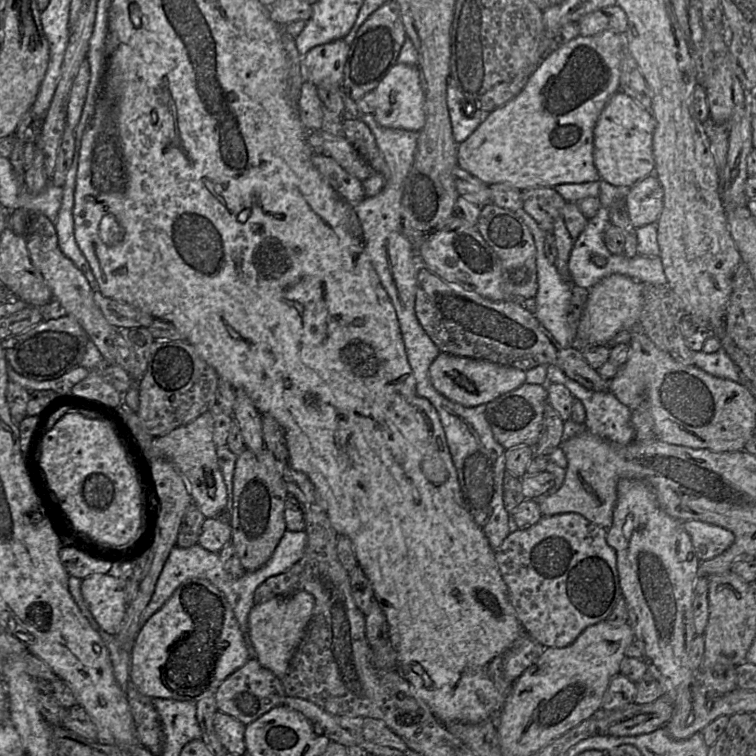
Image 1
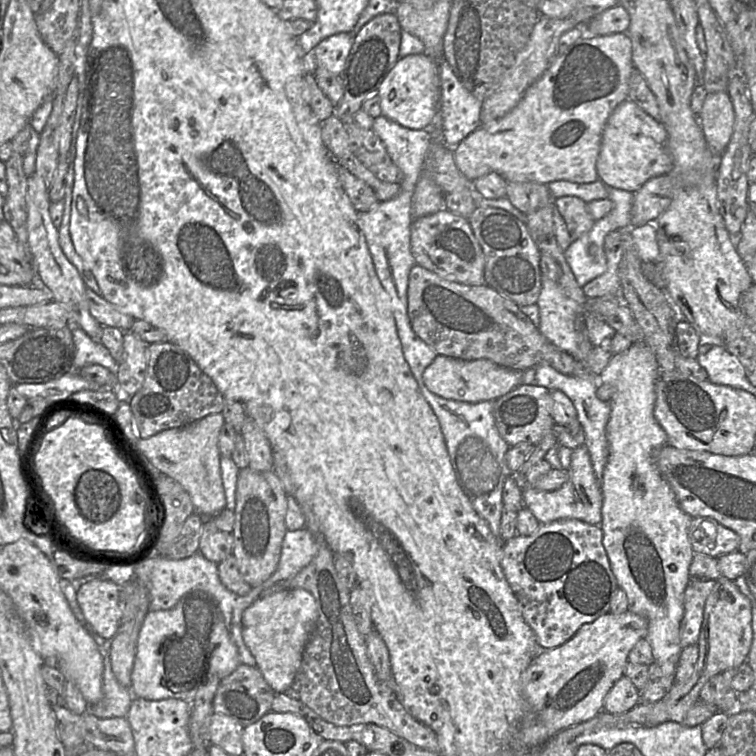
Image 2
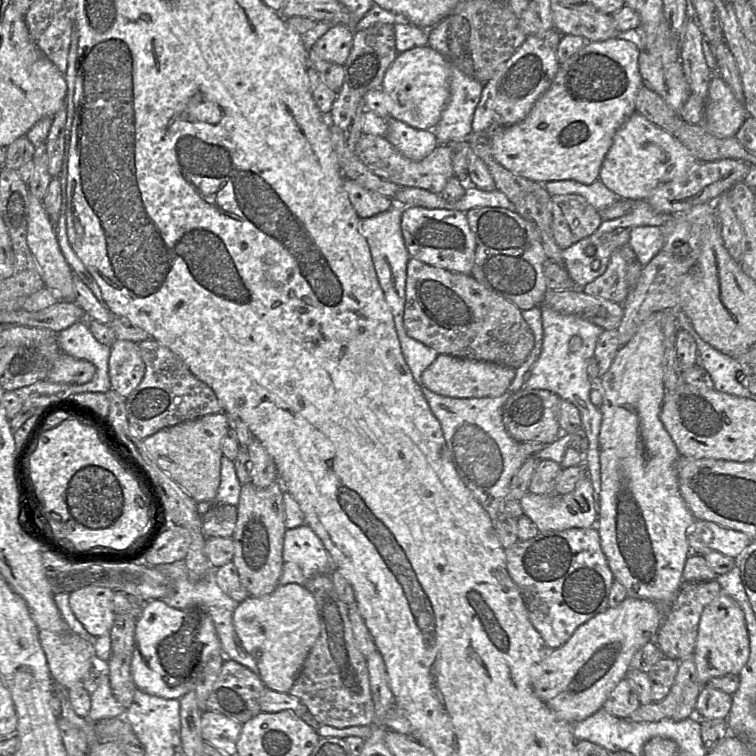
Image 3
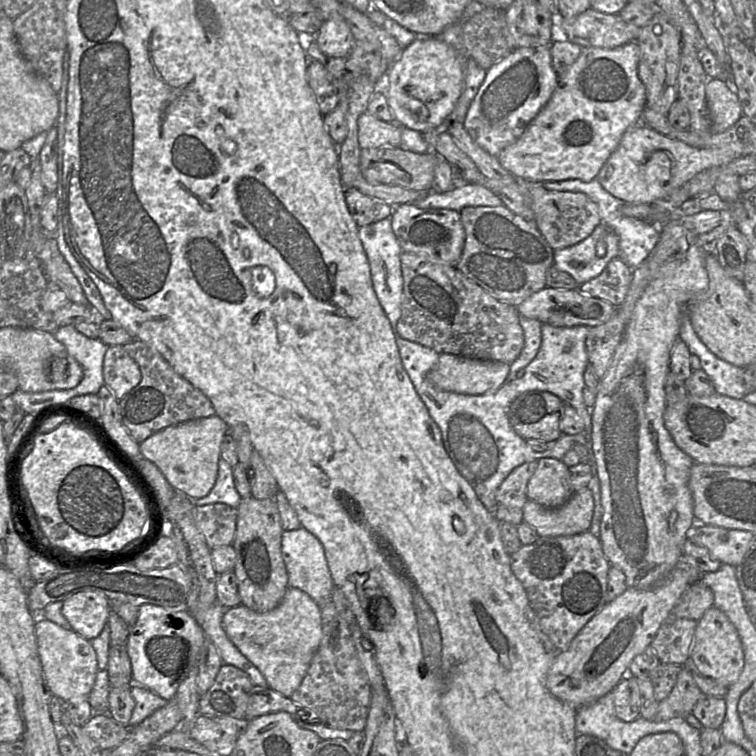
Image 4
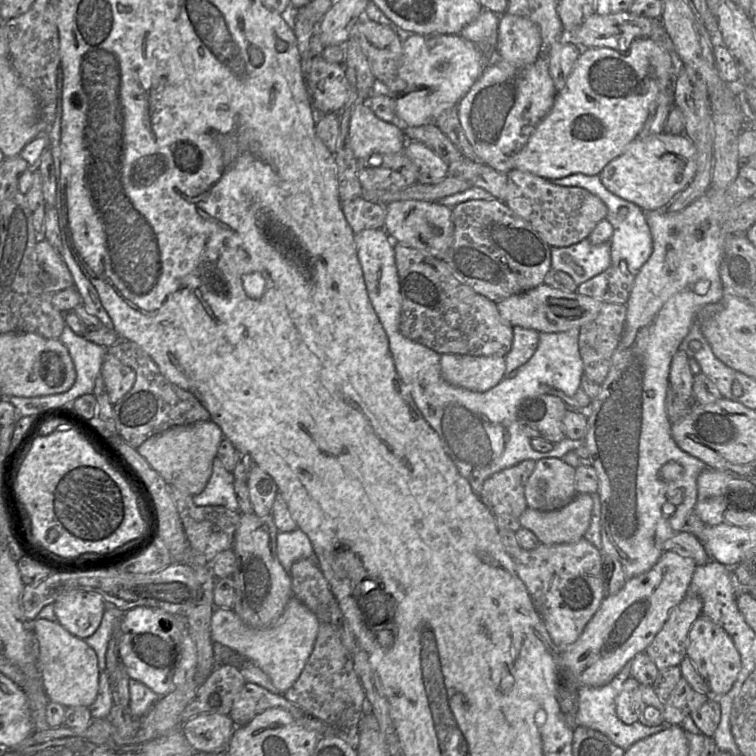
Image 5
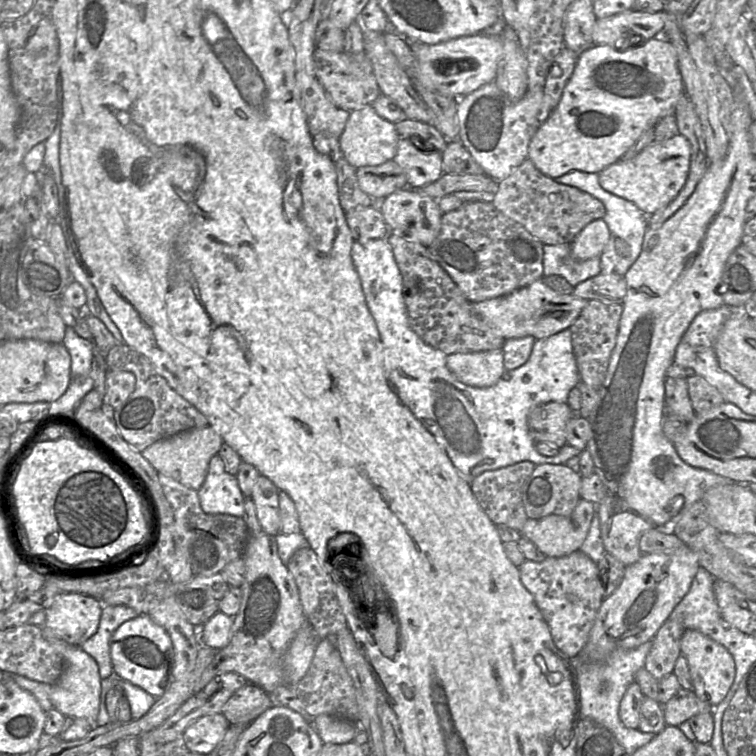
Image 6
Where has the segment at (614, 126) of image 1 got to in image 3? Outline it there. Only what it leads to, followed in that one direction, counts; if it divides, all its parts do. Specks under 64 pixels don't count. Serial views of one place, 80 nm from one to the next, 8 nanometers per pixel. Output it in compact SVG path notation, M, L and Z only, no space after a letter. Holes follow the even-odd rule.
M635 112L616 131L598 179L621 199L647 200L658 186L682 176L697 162L699 160L677 138Z

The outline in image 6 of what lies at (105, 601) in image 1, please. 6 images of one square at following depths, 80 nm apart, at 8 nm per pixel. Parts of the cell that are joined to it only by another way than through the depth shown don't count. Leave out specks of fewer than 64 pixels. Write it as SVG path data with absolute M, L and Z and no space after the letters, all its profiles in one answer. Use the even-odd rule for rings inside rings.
M62 593L45 609L44 626L67 643L80 646L96 633L102 609L103 604L92 596Z

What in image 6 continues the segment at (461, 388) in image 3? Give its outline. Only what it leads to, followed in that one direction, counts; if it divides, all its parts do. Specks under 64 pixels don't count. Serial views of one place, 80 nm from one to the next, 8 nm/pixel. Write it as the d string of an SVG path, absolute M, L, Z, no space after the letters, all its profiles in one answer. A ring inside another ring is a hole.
M502 349L454 353L446 357L446 365L461 383L477 388L495 385L505 371Z

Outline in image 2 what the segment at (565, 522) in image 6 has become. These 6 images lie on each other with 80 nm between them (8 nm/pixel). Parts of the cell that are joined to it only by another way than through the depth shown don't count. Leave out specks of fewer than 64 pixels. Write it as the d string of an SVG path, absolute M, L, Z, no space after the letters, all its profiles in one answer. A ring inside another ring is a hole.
M586 445L572 451L568 473L569 480L555 491L546 492L524 486L522 491L524 506L533 513L540 524L547 524L561 519L578 519L587 524L599 526L602 520L603 496Z

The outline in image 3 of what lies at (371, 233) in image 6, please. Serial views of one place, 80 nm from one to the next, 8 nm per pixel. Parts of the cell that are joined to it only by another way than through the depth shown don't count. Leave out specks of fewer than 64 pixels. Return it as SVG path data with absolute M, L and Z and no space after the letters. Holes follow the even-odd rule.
M344 178L343 184L348 198L360 219L383 213L393 206L391 199L366 189L348 178Z

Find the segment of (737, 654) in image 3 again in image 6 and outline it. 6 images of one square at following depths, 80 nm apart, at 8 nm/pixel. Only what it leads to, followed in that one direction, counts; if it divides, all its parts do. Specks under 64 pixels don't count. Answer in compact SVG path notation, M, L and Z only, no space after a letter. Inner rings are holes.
M694 629L685 630L681 638L681 652L688 662L694 693L709 705L718 705L730 690L736 674L731 653L720 643Z

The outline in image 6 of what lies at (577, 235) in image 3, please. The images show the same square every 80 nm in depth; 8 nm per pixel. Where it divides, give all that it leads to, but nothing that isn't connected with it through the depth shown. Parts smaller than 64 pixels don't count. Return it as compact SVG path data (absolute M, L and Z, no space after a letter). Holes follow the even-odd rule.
M529 158L499 182L492 202L498 211L521 224L543 245L571 243L587 224L605 216L600 200L576 187L557 183L541 173Z

